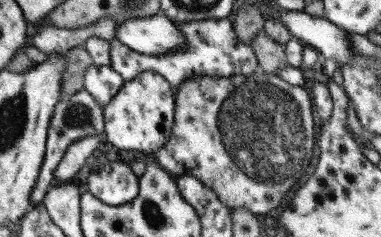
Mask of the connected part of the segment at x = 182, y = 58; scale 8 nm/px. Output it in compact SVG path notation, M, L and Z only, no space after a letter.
M230 18L172 22L180 30L180 34L184 36L184 47L178 47L178 49L172 49L172 51L158 55L146 55L134 52L124 44L120 44L116 38L112 38L108 41L110 43L110 68L115 70L125 81L136 78L142 72L160 74L160 77L168 82L174 93L178 84L182 84L190 76L228 78L228 76L236 76L236 74L246 76L246 74L259 70L251 47L238 40Z

